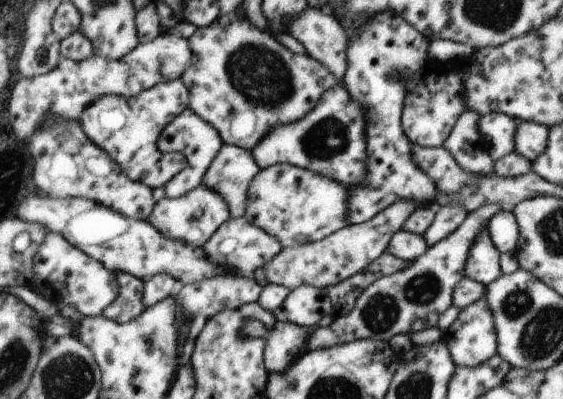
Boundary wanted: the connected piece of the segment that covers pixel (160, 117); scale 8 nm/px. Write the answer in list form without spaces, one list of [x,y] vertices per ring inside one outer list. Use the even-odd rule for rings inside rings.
[[[177,79],[155,85],[153,89],[147,89],[129,99],[117,95],[101,97],[83,111],[79,123],[83,127],[83,133],[115,163],[119,163],[131,181],[155,189],[165,187],[175,175],[179,175],[187,167],[187,159],[183,153],[163,153],[157,147],[157,141],[165,125],[179,117],[179,113],[189,107],[189,101],[189,89],[181,79]]]

